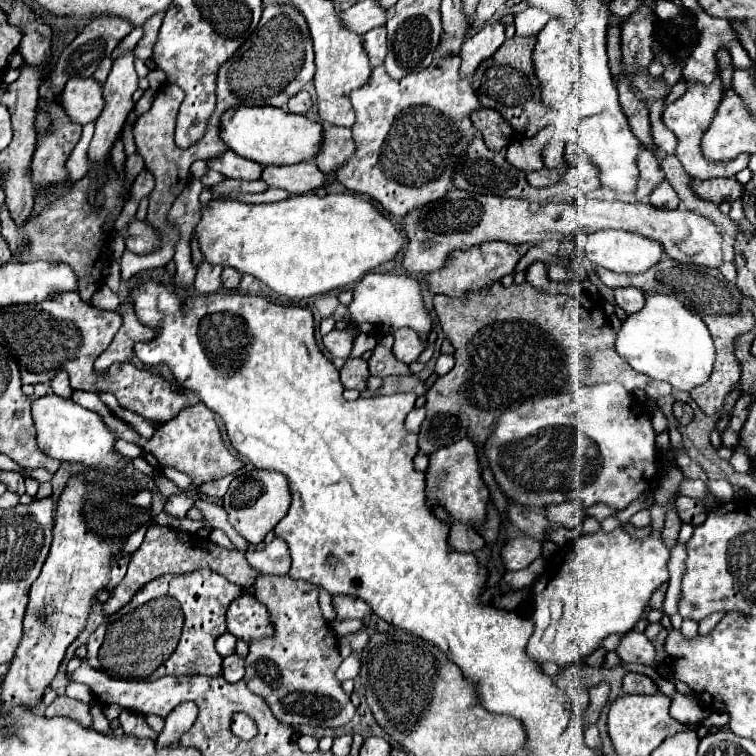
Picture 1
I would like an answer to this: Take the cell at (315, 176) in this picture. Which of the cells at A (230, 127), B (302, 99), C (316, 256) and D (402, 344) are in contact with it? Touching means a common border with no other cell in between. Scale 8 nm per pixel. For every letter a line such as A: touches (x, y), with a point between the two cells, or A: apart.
A: touches (288, 165)
B: apart
C: touches (303, 193)
D: apart

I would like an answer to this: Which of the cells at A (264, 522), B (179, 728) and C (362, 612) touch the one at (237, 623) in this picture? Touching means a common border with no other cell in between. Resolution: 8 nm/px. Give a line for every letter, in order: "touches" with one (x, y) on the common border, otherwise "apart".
A: apart
B: apart
C: apart

